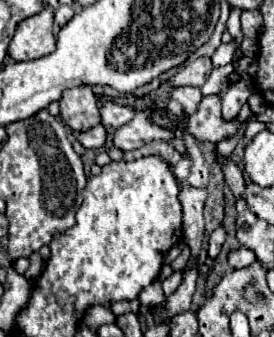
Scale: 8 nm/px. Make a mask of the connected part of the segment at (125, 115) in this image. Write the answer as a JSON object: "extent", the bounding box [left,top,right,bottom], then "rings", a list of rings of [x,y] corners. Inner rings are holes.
{"extent":[100,102,134,130],"rings":[[[106,102],[100,110],[102,114],[102,124],[108,128],[108,130],[116,130],[124,124],[128,124],[134,116],[134,110],[132,108],[126,108],[126,106],[118,106],[114,102]]]}

